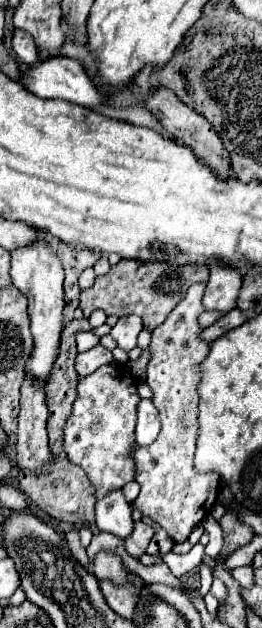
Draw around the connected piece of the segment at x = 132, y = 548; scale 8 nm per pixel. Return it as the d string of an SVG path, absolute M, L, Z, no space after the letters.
M141 520L135 522L133 532L125 538L125 550L127 550L127 554L131 554L133 558L139 558L147 550L153 534L155 532L153 532L153 528L149 524L145 524Z

